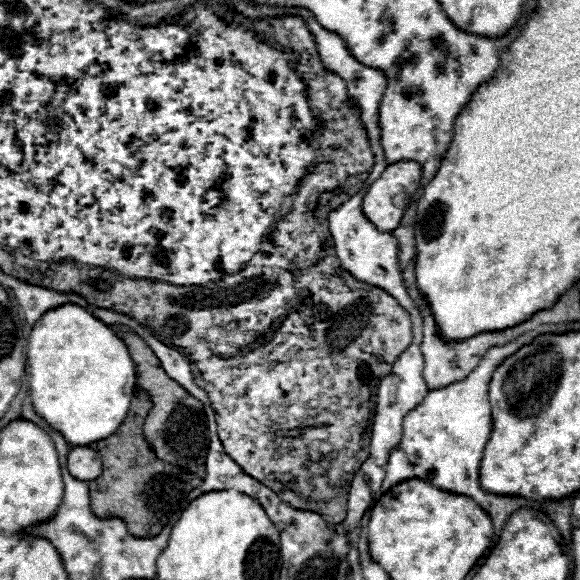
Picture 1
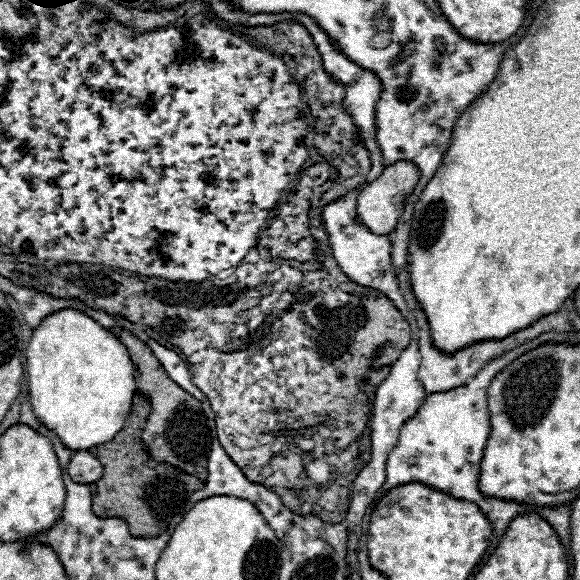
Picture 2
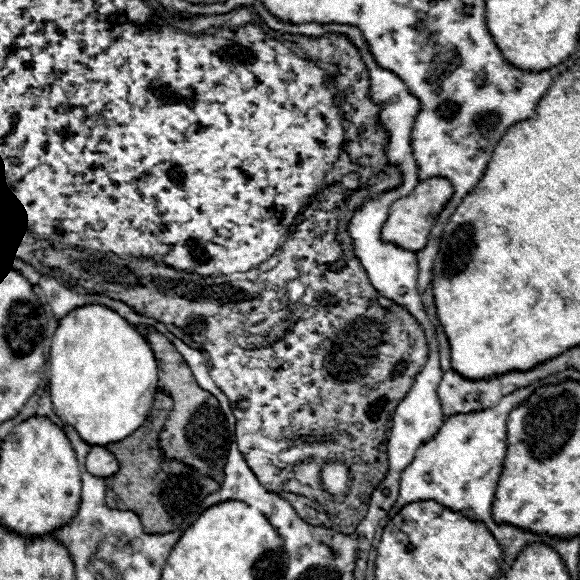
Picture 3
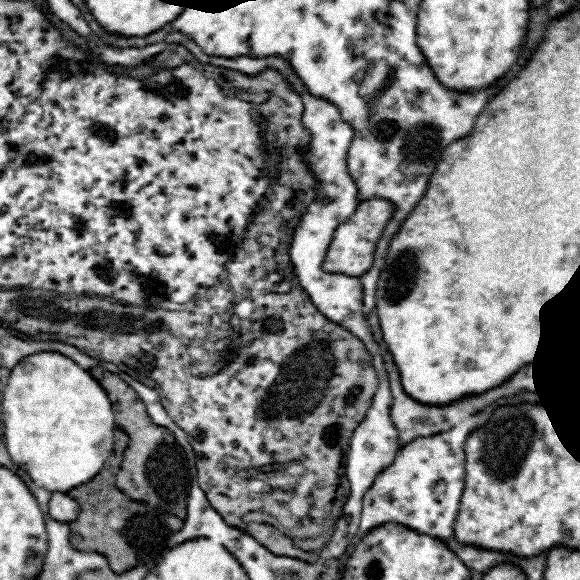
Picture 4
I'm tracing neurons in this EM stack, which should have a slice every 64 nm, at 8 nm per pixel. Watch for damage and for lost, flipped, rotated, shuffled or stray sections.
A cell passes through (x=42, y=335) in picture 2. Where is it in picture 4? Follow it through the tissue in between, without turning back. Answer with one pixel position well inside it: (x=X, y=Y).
(x=58, y=418)

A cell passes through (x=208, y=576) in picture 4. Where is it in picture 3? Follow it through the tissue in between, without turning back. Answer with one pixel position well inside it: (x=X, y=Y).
(x=234, y=564)

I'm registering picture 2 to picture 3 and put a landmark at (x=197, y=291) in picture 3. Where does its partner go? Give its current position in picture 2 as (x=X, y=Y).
(x=168, y=293)

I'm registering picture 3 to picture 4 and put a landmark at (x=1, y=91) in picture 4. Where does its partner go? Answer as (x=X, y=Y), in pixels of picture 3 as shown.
(x=66, y=46)

